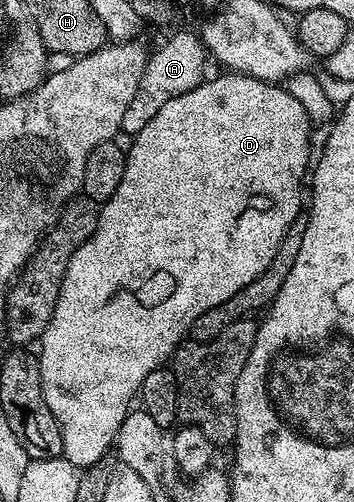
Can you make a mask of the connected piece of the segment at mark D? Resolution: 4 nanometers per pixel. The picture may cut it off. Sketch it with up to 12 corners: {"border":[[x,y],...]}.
{"border":[[224,72],[162,104],[40,337],[62,456],[270,268],[314,130]]}

